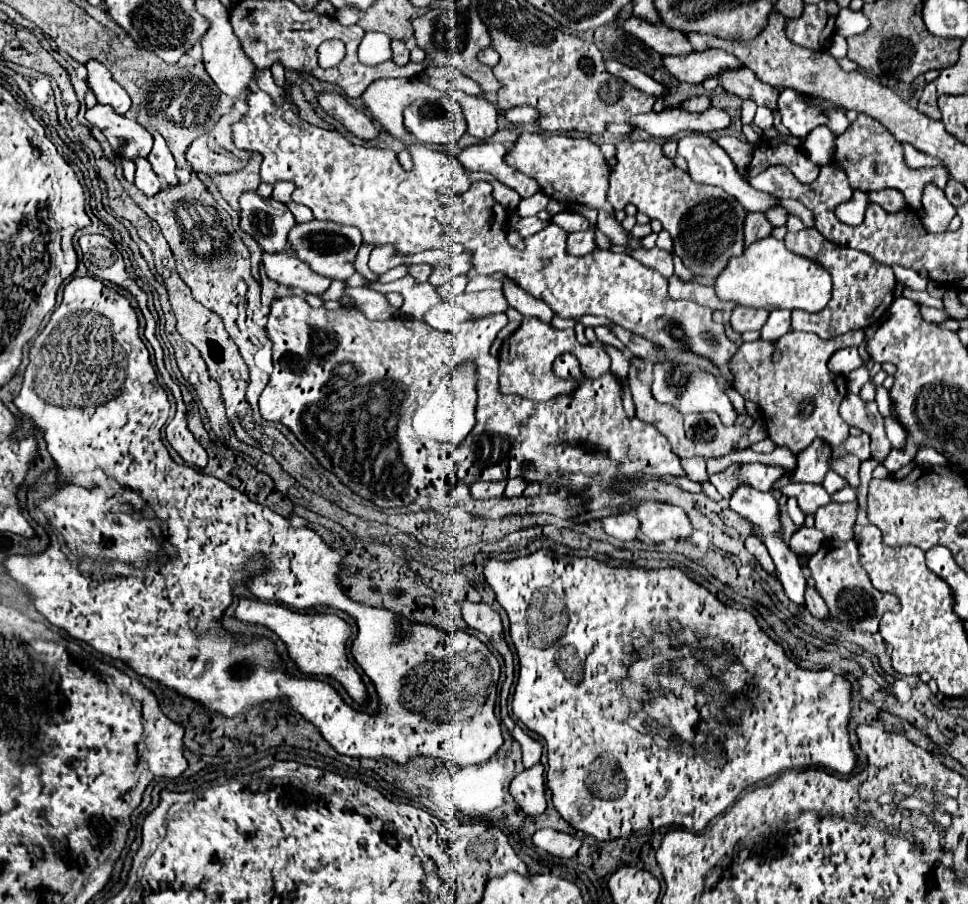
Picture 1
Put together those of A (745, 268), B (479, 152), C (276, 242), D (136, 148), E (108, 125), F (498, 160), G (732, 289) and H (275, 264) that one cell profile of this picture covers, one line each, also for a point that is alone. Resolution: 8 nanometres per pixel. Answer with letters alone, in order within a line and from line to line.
A G
B F
C
D E
H

